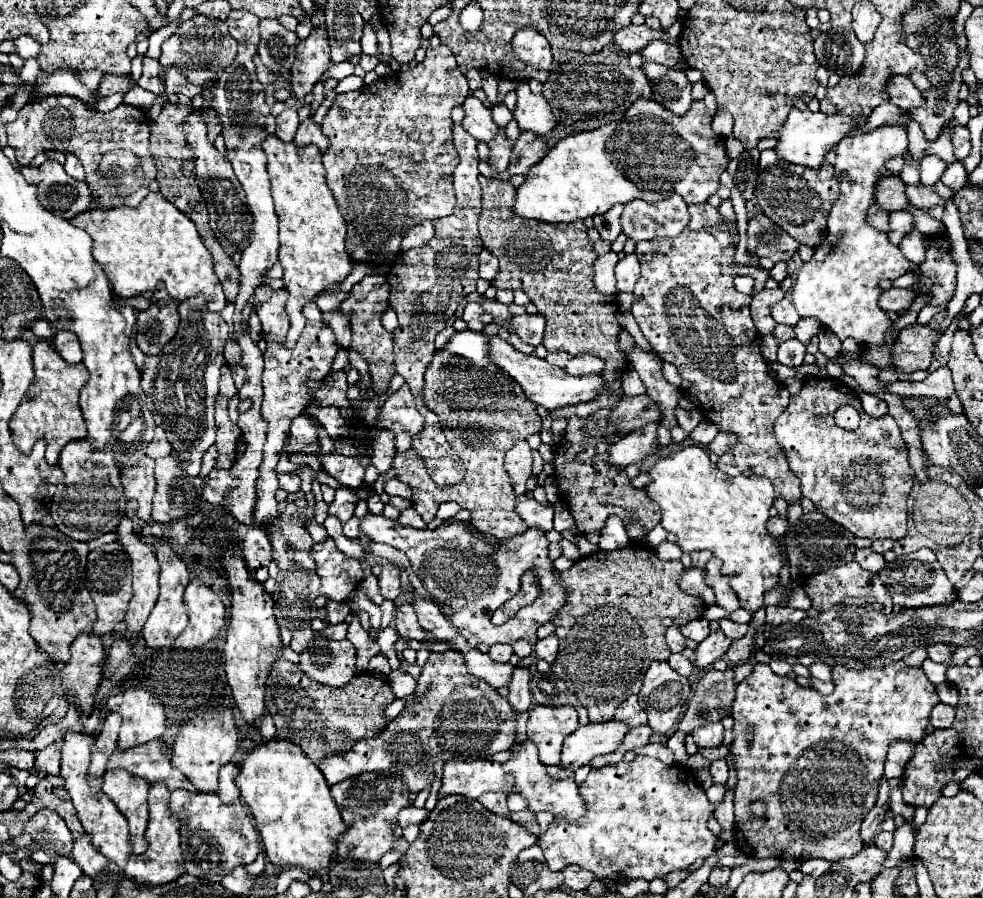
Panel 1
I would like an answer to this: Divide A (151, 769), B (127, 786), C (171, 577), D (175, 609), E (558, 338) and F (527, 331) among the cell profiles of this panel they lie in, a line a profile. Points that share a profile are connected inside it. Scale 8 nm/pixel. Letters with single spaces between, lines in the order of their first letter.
A
B
C D
E
F

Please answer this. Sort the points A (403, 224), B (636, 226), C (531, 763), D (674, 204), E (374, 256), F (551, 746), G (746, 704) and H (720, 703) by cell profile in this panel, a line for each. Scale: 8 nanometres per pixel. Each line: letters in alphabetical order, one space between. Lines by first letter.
A E
B D
C
F
G
H

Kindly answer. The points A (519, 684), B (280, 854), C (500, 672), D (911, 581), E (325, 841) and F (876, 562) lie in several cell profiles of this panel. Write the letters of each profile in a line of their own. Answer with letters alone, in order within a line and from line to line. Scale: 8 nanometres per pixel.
A
B E
C
D
F

